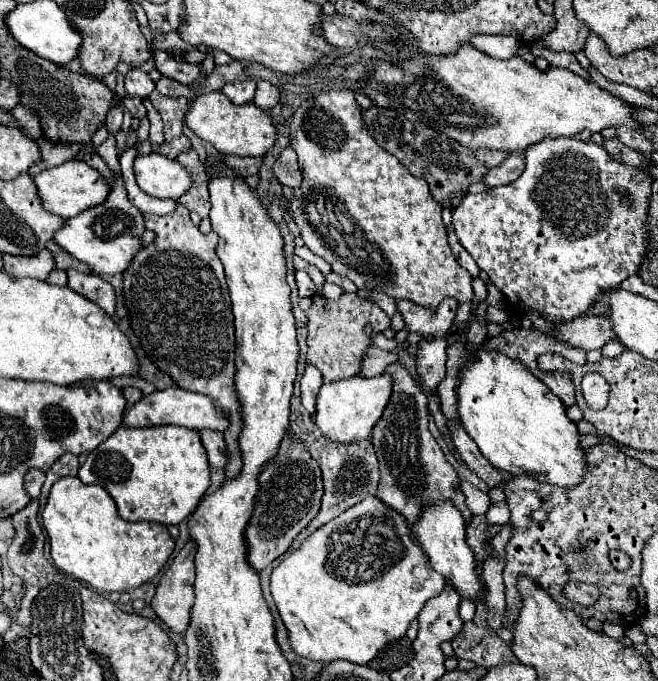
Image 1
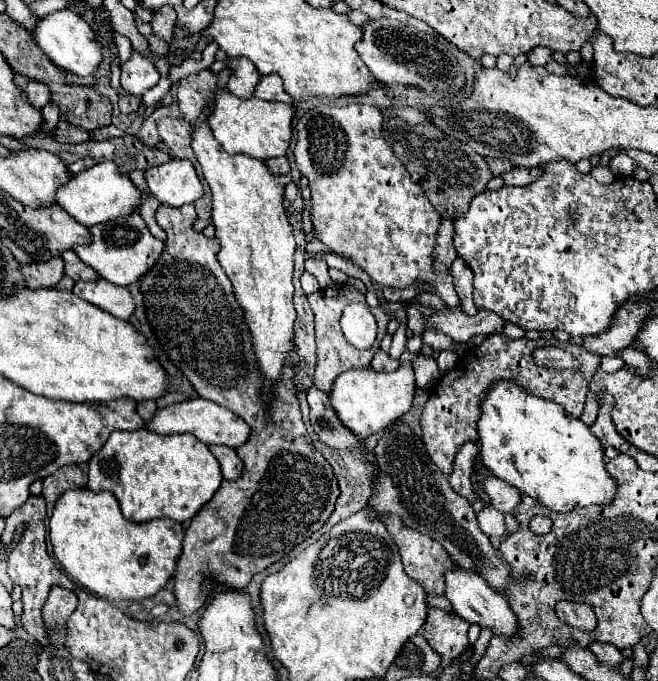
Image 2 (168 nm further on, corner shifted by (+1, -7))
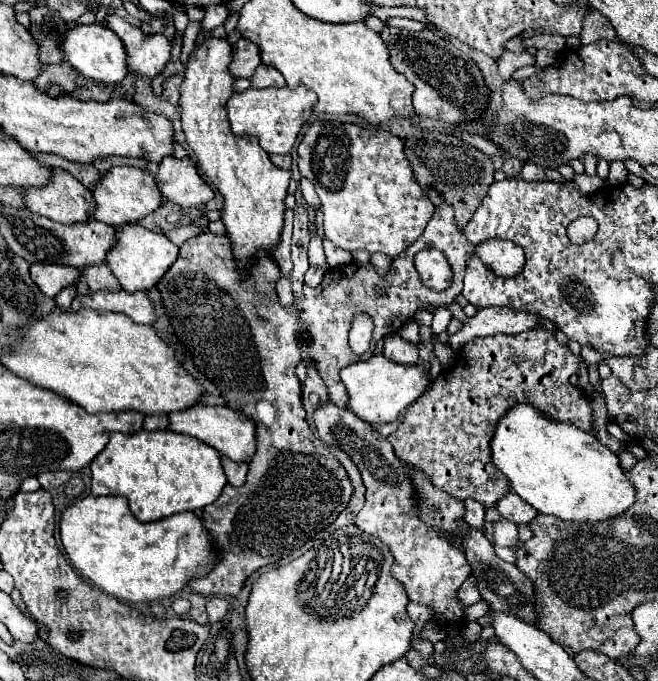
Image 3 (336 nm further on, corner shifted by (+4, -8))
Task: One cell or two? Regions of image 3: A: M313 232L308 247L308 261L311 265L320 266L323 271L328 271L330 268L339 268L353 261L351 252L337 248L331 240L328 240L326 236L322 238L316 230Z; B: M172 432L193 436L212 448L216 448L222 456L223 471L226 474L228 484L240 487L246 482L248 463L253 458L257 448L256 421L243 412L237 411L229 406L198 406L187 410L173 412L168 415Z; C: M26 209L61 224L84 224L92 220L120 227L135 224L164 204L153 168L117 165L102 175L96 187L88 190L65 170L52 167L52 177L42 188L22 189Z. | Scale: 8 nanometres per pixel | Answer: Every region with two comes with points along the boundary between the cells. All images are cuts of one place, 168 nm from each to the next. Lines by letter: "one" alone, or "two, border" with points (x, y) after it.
A: two, border (322, 238), (322, 252), (330, 267)
B: two, border (222, 456), (225, 455), (235, 461), (245, 461), (247, 463)
C: two, border (92, 190), (92, 198), (96, 204), (95, 209), (90, 215), (92, 219)

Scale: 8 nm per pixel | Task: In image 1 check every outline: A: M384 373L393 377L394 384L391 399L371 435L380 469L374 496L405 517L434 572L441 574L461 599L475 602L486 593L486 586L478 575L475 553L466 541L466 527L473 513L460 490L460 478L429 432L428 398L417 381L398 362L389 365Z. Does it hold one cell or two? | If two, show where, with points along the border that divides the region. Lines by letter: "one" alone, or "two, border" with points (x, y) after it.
A: two, border (466, 526), (460, 512), (446, 499), (439, 499), (430, 505), (410, 527)

